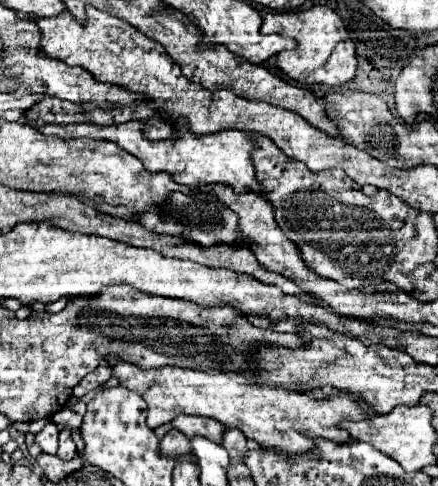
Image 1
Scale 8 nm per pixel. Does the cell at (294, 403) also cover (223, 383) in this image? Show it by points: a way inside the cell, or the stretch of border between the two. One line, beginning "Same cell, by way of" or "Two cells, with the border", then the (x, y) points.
Same cell, by way of (248, 393)

